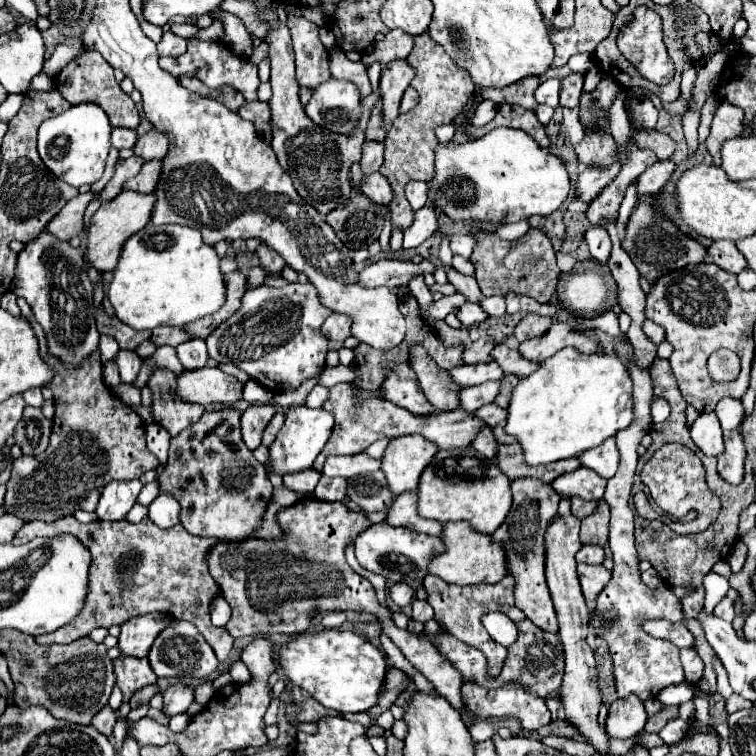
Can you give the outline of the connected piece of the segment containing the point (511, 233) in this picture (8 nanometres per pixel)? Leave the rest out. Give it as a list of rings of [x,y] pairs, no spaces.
[[[525,219],[513,224],[505,223],[493,233],[495,235],[499,235],[499,237],[505,240],[512,241],[524,235],[528,231],[528,229],[529,223],[528,220]]]

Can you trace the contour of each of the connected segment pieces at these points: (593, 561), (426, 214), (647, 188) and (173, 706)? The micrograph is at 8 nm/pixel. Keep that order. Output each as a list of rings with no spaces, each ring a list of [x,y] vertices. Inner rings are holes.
[[[583,545],[581,551],[577,553],[577,561],[589,565],[601,565],[605,561],[605,551],[599,545]]]
[[[427,203],[423,209],[419,209],[415,213],[415,223],[405,231],[405,241],[403,241],[403,249],[413,249],[413,247],[419,247],[425,239],[429,239],[437,229],[439,229],[439,223],[437,223],[437,209]]]
[[[671,159],[657,161],[655,165],[651,165],[643,175],[639,175],[639,183],[637,183],[639,195],[643,195],[643,193],[657,193],[669,181],[669,177],[673,175],[675,167],[677,165]]]
[[[175,683],[175,685],[169,685],[163,691],[163,699],[165,699],[165,709],[163,711],[169,717],[173,717],[173,715],[185,713],[189,709],[189,705],[195,699],[195,691],[193,691],[193,687],[187,687],[183,683]]]

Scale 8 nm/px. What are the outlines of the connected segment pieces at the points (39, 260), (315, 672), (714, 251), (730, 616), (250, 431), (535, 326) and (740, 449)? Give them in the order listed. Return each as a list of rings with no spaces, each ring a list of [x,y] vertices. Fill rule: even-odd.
[[[41,231],[33,241],[17,253],[13,293],[27,299],[35,319],[47,333],[49,351],[65,363],[79,365],[99,345],[95,327],[93,285],[87,275],[83,253],[71,247],[69,241],[59,241],[47,231]]]
[[[325,629],[303,635],[285,645],[279,657],[289,681],[335,713],[367,713],[379,703],[387,675],[385,653],[353,631]]]
[[[715,241],[709,251],[707,257],[711,263],[719,265],[723,271],[729,273],[741,273],[747,267],[747,261],[743,257],[743,253],[739,253],[739,249],[735,247],[733,241]]]
[[[725,597],[719,605],[716,605],[714,614],[725,621],[733,621],[735,619],[735,609],[733,609],[733,603],[729,597]]]
[[[251,405],[243,415],[241,415],[241,433],[245,445],[255,451],[261,445],[261,435],[271,417],[275,415],[275,407],[271,405]]]
[[[527,313],[515,327],[513,335],[519,343],[523,343],[525,339],[531,339],[531,337],[537,337],[537,335],[543,335],[547,331],[547,327],[551,327],[553,323],[553,317],[543,317],[543,315],[537,315],[537,313]]]
[[[739,429],[725,431],[723,437],[725,437],[725,453],[719,457],[717,473],[723,481],[739,485],[743,479],[743,459],[745,459],[743,437],[739,435]]]

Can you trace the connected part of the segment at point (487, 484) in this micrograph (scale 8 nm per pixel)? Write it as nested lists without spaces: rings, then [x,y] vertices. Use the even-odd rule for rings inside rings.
[[[473,447],[439,451],[421,475],[419,483],[419,515],[441,521],[469,521],[477,531],[493,533],[507,517],[513,497],[511,481],[499,471],[497,463],[475,451]]]

